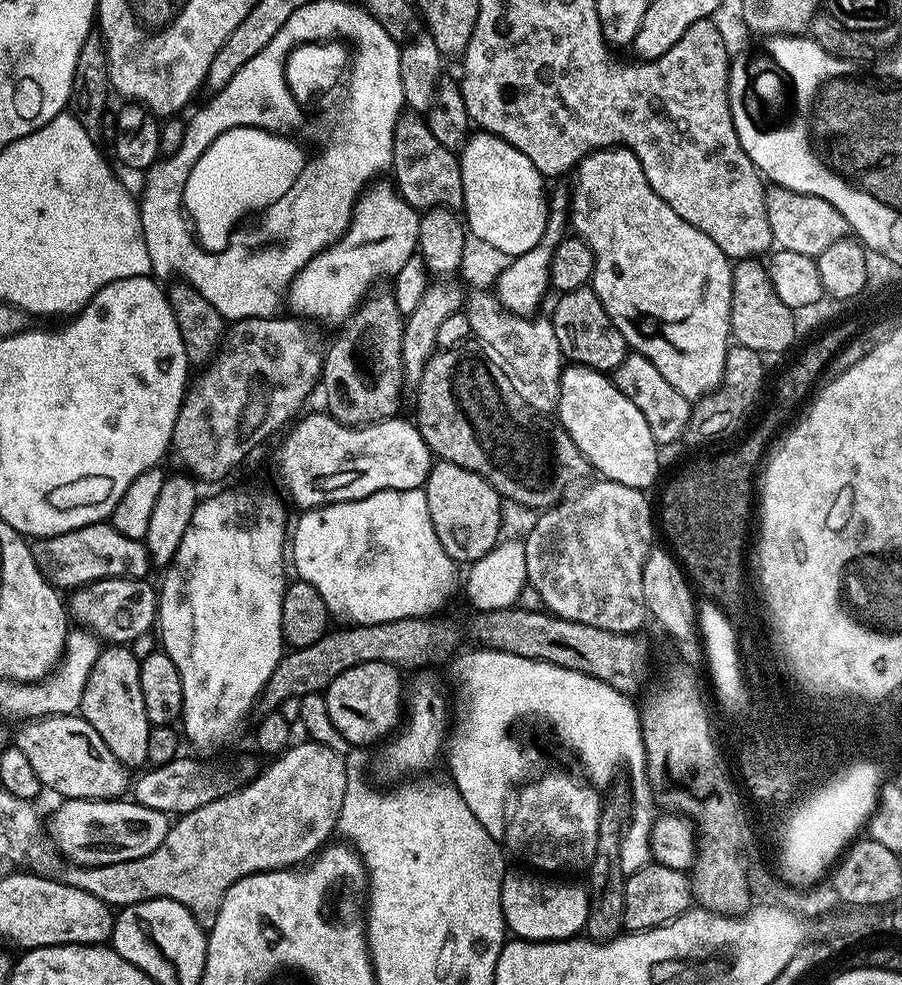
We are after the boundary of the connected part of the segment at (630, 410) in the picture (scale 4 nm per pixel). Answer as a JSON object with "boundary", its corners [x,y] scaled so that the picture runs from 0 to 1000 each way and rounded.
{"boundary":[[[631,369],[621,385],[616,409],[619,429],[632,441],[639,455],[671,487],[690,489],[690,493],[718,497],[732,483],[729,452],[716,432],[716,424],[707,412],[678,391],[671,379],[661,378],[649,370]]]}

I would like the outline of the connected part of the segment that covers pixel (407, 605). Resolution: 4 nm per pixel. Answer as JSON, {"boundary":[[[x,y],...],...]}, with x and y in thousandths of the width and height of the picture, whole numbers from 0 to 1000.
{"boundary":[[[456,495],[455,497],[424,497],[419,502],[410,502],[406,506],[401,506],[400,508],[389,508],[388,510],[379,510],[378,512],[364,512],[360,516],[343,516],[340,518],[334,519],[331,521],[333,529],[327,529],[326,535],[322,540],[322,573],[328,576],[327,584],[331,586],[331,588],[338,589],[339,591],[344,591],[344,595],[348,595],[348,599],[353,599],[353,603],[357,603],[357,611],[361,611],[361,615],[364,616],[365,622],[369,626],[373,625],[382,625],[385,632],[387,635],[392,634],[427,634],[428,631],[437,631],[438,629],[455,629],[458,627],[475,627],[480,623],[487,622],[483,621],[488,616],[491,615],[492,612],[496,611],[497,608],[501,605],[501,600],[507,600],[508,597],[508,589],[506,593],[506,580],[508,580],[508,574],[506,570],[501,569],[496,562],[494,558],[490,558],[490,550],[486,550],[486,542],[481,542],[481,534],[477,530],[477,514],[472,514],[472,502],[470,501],[469,495]]]}

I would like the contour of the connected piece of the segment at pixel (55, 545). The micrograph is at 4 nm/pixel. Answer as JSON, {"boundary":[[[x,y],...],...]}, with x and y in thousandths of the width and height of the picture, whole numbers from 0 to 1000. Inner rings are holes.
{"boundary":[[[120,530],[96,532],[73,542],[41,547],[34,557],[42,579],[63,599],[83,599],[105,589],[136,585],[144,589],[159,589],[169,577],[160,549],[131,542],[131,538]]]}

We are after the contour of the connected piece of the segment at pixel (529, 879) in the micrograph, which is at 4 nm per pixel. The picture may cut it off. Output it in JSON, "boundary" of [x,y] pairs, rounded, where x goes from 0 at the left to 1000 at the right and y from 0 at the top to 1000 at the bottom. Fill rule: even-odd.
{"boundary":[[[560,884],[554,901],[562,945],[579,954],[633,954],[642,951],[647,946],[652,927],[651,901],[646,896],[629,897],[625,891],[609,891],[603,887],[580,884]]]}

